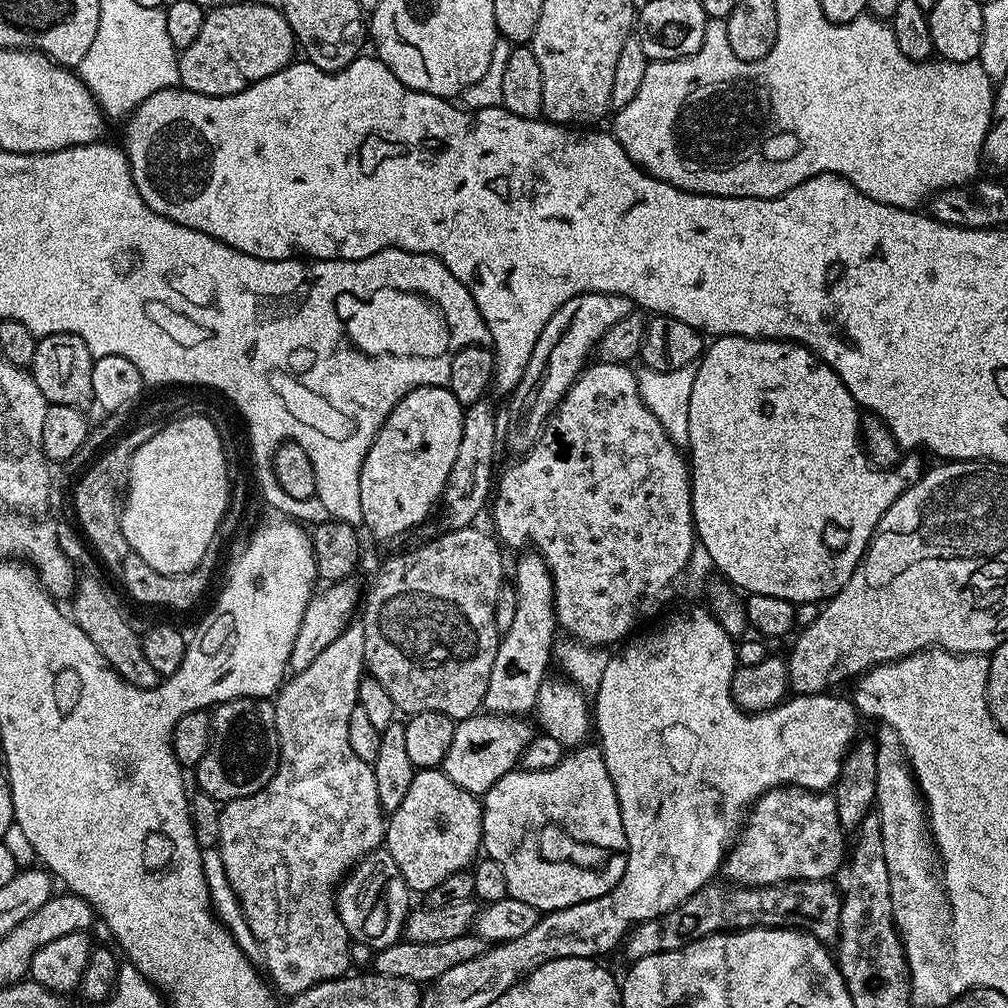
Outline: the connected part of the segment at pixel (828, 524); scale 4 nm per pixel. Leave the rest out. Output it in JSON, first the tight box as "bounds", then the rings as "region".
{"bounds":[687,336,926,605],"region":[[[718,336],[715,337],[705,347],[698,363],[695,365],[696,373],[694,374],[694,387],[690,390],[690,430],[688,431],[687,451],[690,453],[690,475],[692,477],[692,527],[696,529],[696,539],[699,544],[706,546],[706,554],[710,554],[713,569],[717,573],[721,572],[723,579],[727,583],[735,586],[744,594],[770,594],[770,598],[786,598],[791,604],[799,605],[802,603],[824,602],[842,590],[842,586],[846,586],[846,582],[850,578],[850,574],[854,574],[856,565],[860,559],[864,557],[864,553],[868,550],[868,543],[872,540],[872,534],[876,531],[878,522],[882,518],[882,514],[886,514],[886,510],[890,510],[892,503],[908,489],[911,484],[918,482],[922,473],[925,471],[926,464],[919,460],[919,455],[905,459],[903,462],[896,464],[895,467],[877,468],[868,457],[868,453],[862,450],[861,437],[861,417],[856,417],[858,413],[858,405],[854,397],[850,394],[850,390],[846,390],[846,386],[842,382],[842,378],[838,378],[838,374],[828,364],[823,364],[821,360],[812,355],[810,349],[804,347],[799,342],[791,340],[761,340],[759,336]]]}

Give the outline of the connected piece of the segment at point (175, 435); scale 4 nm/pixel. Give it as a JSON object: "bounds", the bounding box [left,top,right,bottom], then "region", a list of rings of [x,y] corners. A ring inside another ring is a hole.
{"bounds":[120,414,230,576],"region":[[[195,414],[169,419],[150,442],[142,442],[142,446],[138,446],[128,467],[126,495],[120,514],[123,543],[162,574],[181,576],[197,568],[227,509],[230,464],[224,457],[224,440],[219,430],[205,416]]]}

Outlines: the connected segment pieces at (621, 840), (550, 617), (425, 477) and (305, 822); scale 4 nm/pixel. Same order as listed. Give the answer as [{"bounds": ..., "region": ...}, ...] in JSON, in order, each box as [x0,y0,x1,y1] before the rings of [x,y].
[{"bounds":[482,746,628,914],"region":[[[581,746],[571,749],[565,755],[564,760],[558,762],[558,766],[554,766],[550,770],[538,770],[537,772],[510,771],[502,778],[498,778],[498,782],[494,782],[494,786],[490,786],[490,790],[484,793],[482,797],[482,807],[484,809],[482,848],[486,853],[487,859],[498,862],[498,866],[502,866],[503,872],[506,874],[508,895],[514,897],[518,902],[526,902],[526,906],[534,906],[541,914],[553,912],[566,906],[574,906],[578,902],[586,902],[590,898],[598,898],[610,890],[614,890],[614,886],[618,886],[618,882],[624,877],[624,871],[626,870],[628,843],[626,842],[626,830],[622,826],[618,794],[614,790],[614,782],[610,782],[610,770],[606,770],[604,755],[600,753],[599,747],[588,747]]]},{"bounds":[483,550,558,716],"region":[[[535,550],[524,554],[516,564],[514,587],[518,606],[514,623],[500,637],[498,654],[494,654],[494,666],[484,695],[483,707],[498,716],[524,716],[535,709],[538,690],[549,675],[548,664],[550,668],[558,639],[556,595],[548,564]]]},{"bounds":[360,386,465,540],"region":[[[422,386],[418,390],[410,390],[410,394],[406,394],[398,402],[398,406],[394,406],[394,410],[390,410],[390,414],[386,418],[386,422],[376,431],[374,442],[370,446],[370,450],[366,454],[366,458],[362,462],[362,474],[360,475],[360,493],[362,494],[362,518],[364,519],[363,527],[369,528],[374,535],[380,540],[392,540],[395,536],[400,536],[403,532],[408,532],[411,528],[416,528],[432,511],[437,511],[438,505],[441,503],[444,487],[450,478],[450,466],[454,466],[454,457],[458,454],[458,442],[462,442],[462,422],[464,421],[465,405],[458,402],[458,398],[454,398],[454,394],[447,386],[439,388],[438,386]]]},{"bounds":[216,622,386,998],"region":[[[349,622],[338,634],[338,638],[334,638],[334,642],[330,642],[330,646],[326,646],[326,650],[322,650],[322,654],[318,654],[318,658],[314,658],[314,662],[310,662],[310,666],[306,666],[306,670],[295,673],[279,689],[278,695],[275,697],[280,761],[270,782],[262,790],[258,790],[246,798],[227,801],[221,807],[224,809],[220,812],[220,825],[216,828],[216,836],[220,839],[220,845],[218,845],[220,861],[228,879],[228,885],[234,890],[248,928],[252,931],[252,940],[260,943],[260,948],[264,951],[264,964],[268,967],[267,979],[274,985],[275,991],[281,997],[284,995],[284,998],[302,994],[313,988],[315,984],[321,984],[323,980],[337,980],[338,977],[349,971],[352,964],[350,937],[346,926],[342,926],[342,918],[336,909],[334,893],[339,889],[344,877],[352,871],[352,867],[362,857],[375,852],[386,840],[386,813],[378,802],[378,782],[374,782],[374,770],[372,765],[362,762],[362,758],[358,758],[358,754],[354,754],[354,749],[350,746],[350,710],[354,710],[354,706],[358,702],[358,686],[365,672],[364,626],[360,622]]]}]

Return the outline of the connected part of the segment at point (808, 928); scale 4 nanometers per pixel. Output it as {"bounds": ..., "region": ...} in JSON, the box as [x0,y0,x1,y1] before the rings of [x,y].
{"bounds":[622,879,841,962],"region":[[[831,879],[791,880],[765,888],[737,886],[731,882],[716,883],[709,882],[690,894],[690,898],[686,898],[686,902],[673,912],[639,921],[622,944],[622,953],[628,962],[641,960],[650,954],[678,950],[690,942],[719,932],[741,932],[747,928],[799,928],[821,942],[832,942],[839,937],[841,893]]]}

